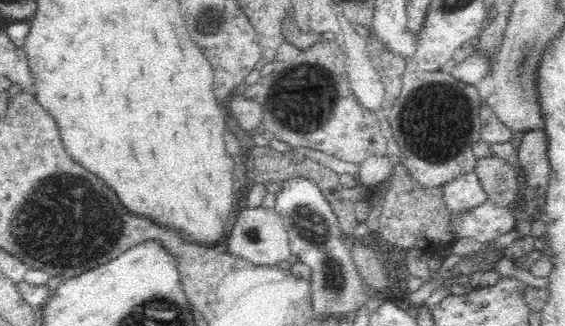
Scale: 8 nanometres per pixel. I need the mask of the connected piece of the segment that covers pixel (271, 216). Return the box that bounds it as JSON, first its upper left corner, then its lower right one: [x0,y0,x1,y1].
[224,207,291,266]

